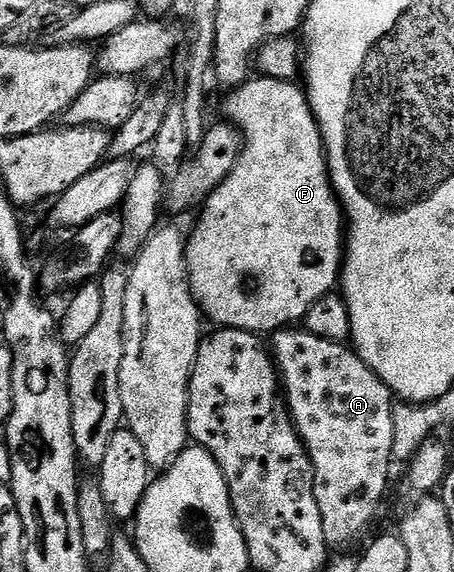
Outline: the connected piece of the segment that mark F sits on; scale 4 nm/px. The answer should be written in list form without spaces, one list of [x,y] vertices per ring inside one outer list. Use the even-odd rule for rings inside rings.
[[[256,75],[245,81],[243,85],[237,85],[228,97],[229,98],[224,103],[224,113],[228,116],[225,118],[240,130],[240,136],[244,139],[244,149],[240,153],[240,158],[234,167],[234,171],[213,193],[208,194],[206,200],[203,202],[203,205],[205,205],[204,210],[200,213],[200,222],[193,227],[192,237],[190,233],[190,236],[187,238],[184,254],[188,260],[188,281],[192,284],[192,294],[194,295],[197,305],[200,306],[201,314],[203,314],[207,320],[209,317],[214,323],[213,326],[223,327],[225,329],[241,329],[242,331],[250,331],[257,335],[271,335],[285,327],[291,326],[293,323],[303,322],[306,311],[310,311],[310,307],[314,307],[314,303],[318,303],[318,299],[322,299],[322,295],[333,292],[333,290],[337,288],[338,282],[342,277],[342,262],[344,260],[344,247],[346,244],[346,218],[343,209],[340,207],[340,198],[337,197],[336,192],[332,190],[332,180],[328,177],[328,159],[324,155],[324,140],[320,134],[320,128],[316,122],[316,117],[313,115],[312,108],[308,102],[307,92],[305,92],[299,84],[283,81],[282,79],[270,79],[269,77]]]

